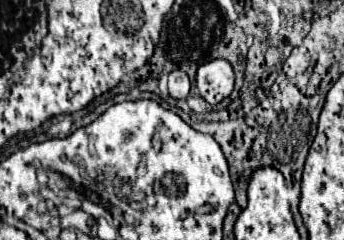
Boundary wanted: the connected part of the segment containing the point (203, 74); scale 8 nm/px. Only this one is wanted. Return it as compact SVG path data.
M226 60L204 62L196 72L196 86L208 104L218 104L230 96L234 88L234 72Z

